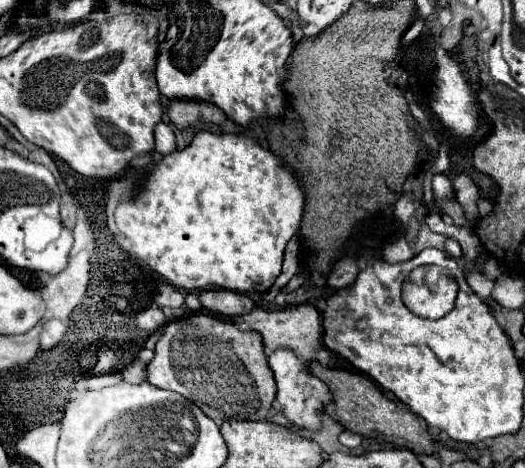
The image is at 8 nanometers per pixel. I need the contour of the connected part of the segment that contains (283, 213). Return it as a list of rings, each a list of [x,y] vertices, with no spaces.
[[[200,132],[184,150],[176,150],[170,156],[164,156],[154,166],[154,170],[148,174],[148,178],[144,182],[142,194],[136,200],[120,202],[120,206],[116,208],[116,224],[118,224],[120,232],[130,240],[132,254],[138,258],[146,258],[144,262],[154,272],[164,276],[178,290],[198,292],[198,290],[206,290],[206,288],[216,286],[216,288],[226,288],[226,290],[234,290],[234,292],[258,292],[258,294],[262,294],[262,292],[270,290],[276,276],[280,274],[282,258],[284,258],[284,246],[300,228],[302,204],[304,204],[304,192],[298,188],[296,178],[290,174],[290,170],[272,152],[264,150],[262,146],[258,146],[254,140],[250,140],[246,136],[232,136],[232,134],[220,134],[218,136],[212,132]]]

